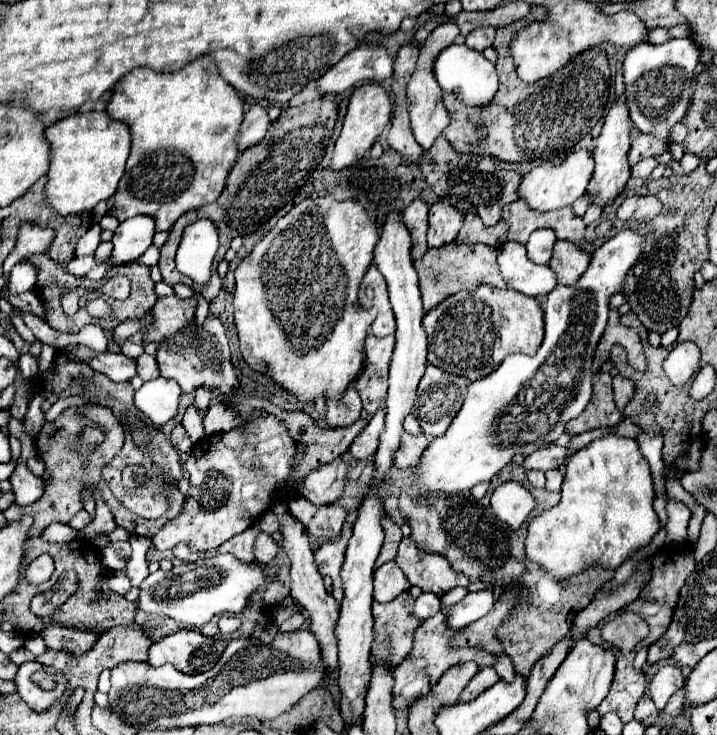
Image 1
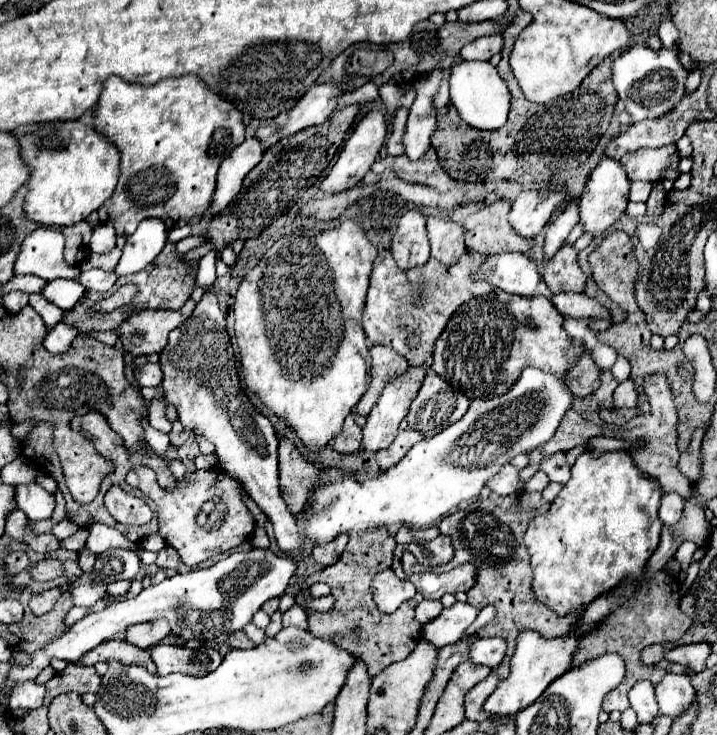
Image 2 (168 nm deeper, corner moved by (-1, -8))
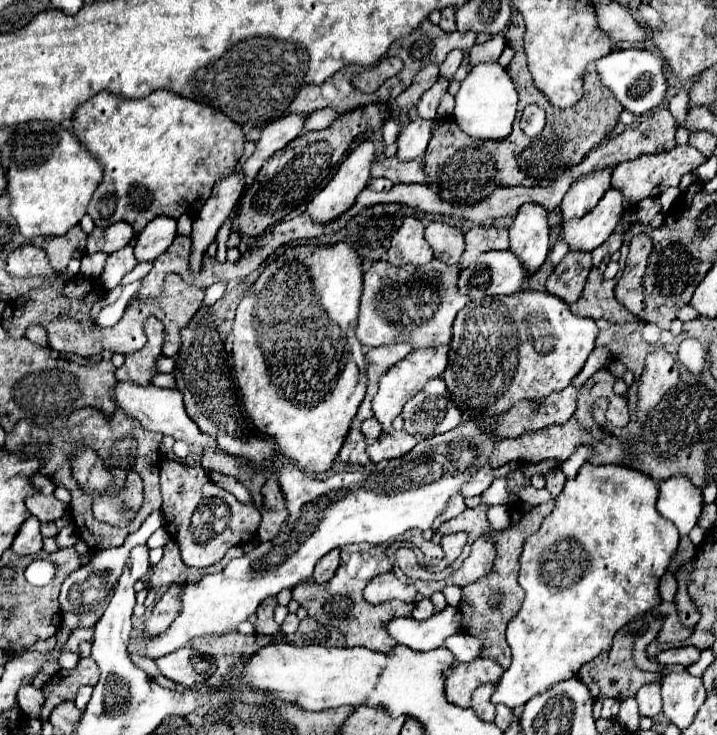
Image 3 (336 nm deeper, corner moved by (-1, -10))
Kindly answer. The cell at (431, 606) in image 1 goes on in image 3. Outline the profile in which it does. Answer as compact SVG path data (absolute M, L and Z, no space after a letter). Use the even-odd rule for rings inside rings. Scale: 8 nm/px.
M423 598L421 602L417 602L417 606L415 606L415 610L413 610L413 618L415 620L427 620L429 616L433 616L433 604L431 604L431 600L429 598Z

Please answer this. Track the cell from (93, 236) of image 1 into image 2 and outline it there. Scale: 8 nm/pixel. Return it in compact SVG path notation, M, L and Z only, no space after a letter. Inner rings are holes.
M99 224L93 230L91 242L89 242L89 250L97 252L97 254L105 254L105 252L109 252L109 250L115 248L115 242L117 242L115 228L111 224Z

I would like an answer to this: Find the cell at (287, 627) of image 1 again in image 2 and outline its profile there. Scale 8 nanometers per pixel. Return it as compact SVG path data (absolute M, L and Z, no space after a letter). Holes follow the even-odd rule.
M293 606L287 612L283 612L283 626L297 626L297 628L307 628L307 614L301 606Z

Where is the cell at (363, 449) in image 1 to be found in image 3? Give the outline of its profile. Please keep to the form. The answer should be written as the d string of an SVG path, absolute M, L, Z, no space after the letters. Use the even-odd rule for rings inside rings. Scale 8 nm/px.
M437 346L437 348L425 348L425 350L413 350L405 360L397 362L387 374L381 376L379 380L379 390L373 398L373 416L375 420L381 424L381 436L379 438L385 438L387 430L391 428L393 420L401 414L405 402L409 398L413 398L423 386L427 380L431 378L437 378L443 374L445 366L447 366L447 350L449 346Z

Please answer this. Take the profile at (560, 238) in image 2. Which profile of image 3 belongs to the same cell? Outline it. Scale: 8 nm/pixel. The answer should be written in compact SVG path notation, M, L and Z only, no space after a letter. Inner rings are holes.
M605 168L597 174L577 180L577 184L573 184L573 188L565 194L565 198L561 202L563 222L581 218L587 212L591 212L591 208L601 200L603 192L611 186L611 172L613 172L611 168Z

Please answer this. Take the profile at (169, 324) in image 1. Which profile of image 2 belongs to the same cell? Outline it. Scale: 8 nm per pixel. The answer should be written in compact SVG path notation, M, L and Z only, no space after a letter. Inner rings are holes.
M189 300L181 310L141 310L131 314L119 328L119 340L133 356L161 352L167 346L169 332L191 316L195 300Z

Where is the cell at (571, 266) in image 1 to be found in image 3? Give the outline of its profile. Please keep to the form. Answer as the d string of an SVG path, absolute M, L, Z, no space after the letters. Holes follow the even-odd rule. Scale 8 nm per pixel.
M567 252L565 258L555 266L551 276L547 278L547 292L559 296L563 302L571 304L579 298L587 274L591 268L589 252Z

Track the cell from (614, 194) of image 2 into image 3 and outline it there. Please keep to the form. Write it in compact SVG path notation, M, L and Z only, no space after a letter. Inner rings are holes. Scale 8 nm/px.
M609 188L587 216L579 220L569 220L565 226L561 224L559 236L569 244L571 250L591 252L615 232L621 214L623 214L621 190Z

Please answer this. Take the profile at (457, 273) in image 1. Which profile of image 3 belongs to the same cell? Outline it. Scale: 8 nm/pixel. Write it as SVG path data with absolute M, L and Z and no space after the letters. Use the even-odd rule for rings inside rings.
M433 258L425 266L393 266L385 260L373 262L365 272L365 288L359 308L357 340L363 346L383 346L407 342L413 348L441 346L451 340L451 326L457 312L471 300L461 294L457 280L461 268Z

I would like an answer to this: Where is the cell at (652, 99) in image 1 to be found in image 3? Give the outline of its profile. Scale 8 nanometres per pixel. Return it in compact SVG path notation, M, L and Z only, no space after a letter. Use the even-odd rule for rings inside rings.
M641 48L611 52L605 58L597 60L597 70L599 70L601 82L615 94L615 98L623 104L625 110L629 110L631 114L637 114L637 116L647 114L665 102L665 96L669 90L665 66L667 66L665 58L661 58L657 52L641 50Z

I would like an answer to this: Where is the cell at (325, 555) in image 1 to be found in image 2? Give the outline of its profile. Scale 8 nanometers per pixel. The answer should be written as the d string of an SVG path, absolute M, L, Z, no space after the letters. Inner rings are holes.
M377 530L377 532L351 532L349 544L341 558L327 568L321 568L319 572L305 578L305 584L311 586L315 582L325 582L331 586L331 596L335 598L333 608L329 612L317 612L309 616L309 630L317 638L331 640L345 648L347 652L353 652L359 656L371 676L377 676L381 670L385 670L389 664L399 662L411 654L411 650L417 644L417 638L421 640L421 624L417 626L415 620L415 600L407 600L397 608L393 614L381 614L373 602L369 584L371 578L379 572L391 566L393 562L393 548L395 548L395 536L389 534L389 530Z

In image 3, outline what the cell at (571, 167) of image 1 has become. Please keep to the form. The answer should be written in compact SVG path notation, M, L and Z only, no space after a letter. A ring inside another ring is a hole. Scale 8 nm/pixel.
M533 202L523 206L509 228L509 240L511 252L515 252L525 270L533 274L545 262L549 250L547 210Z

